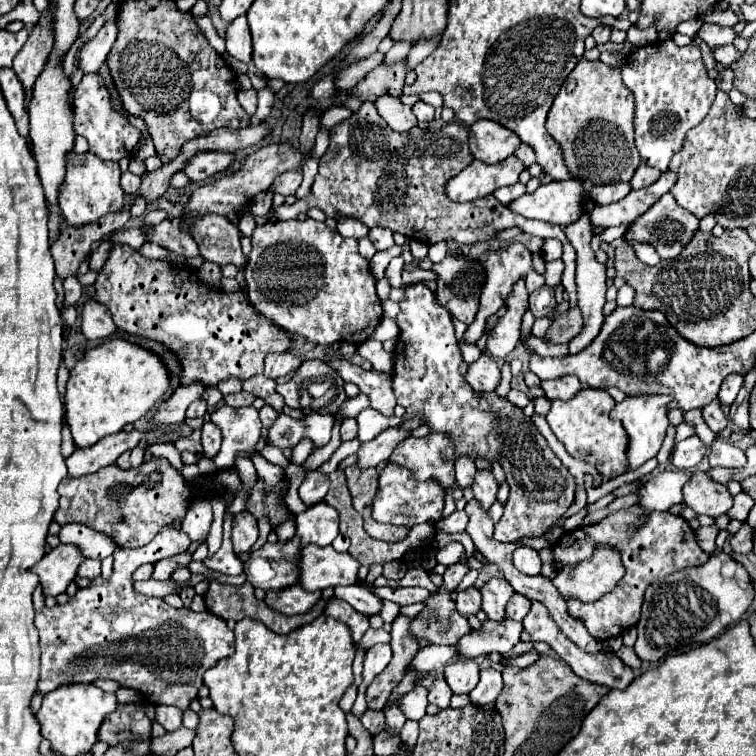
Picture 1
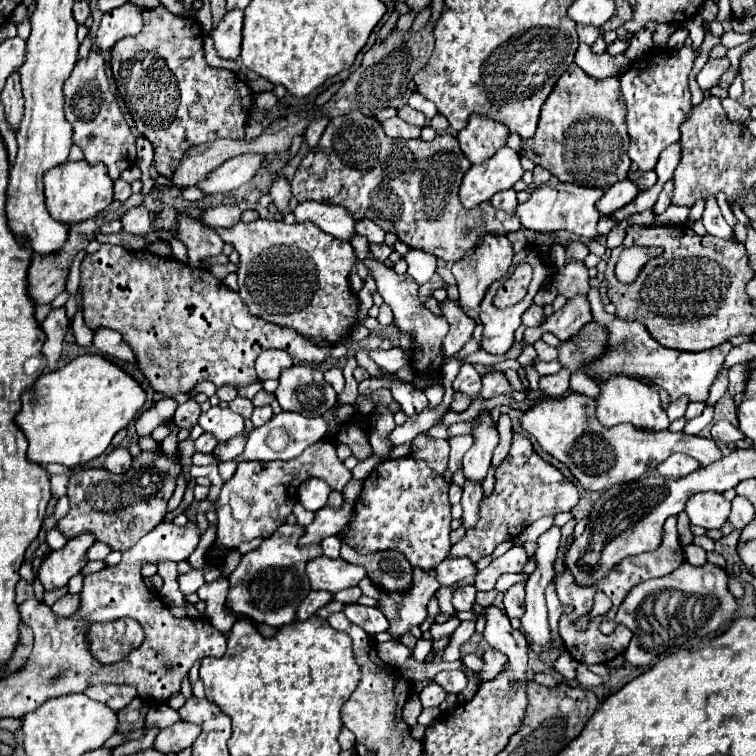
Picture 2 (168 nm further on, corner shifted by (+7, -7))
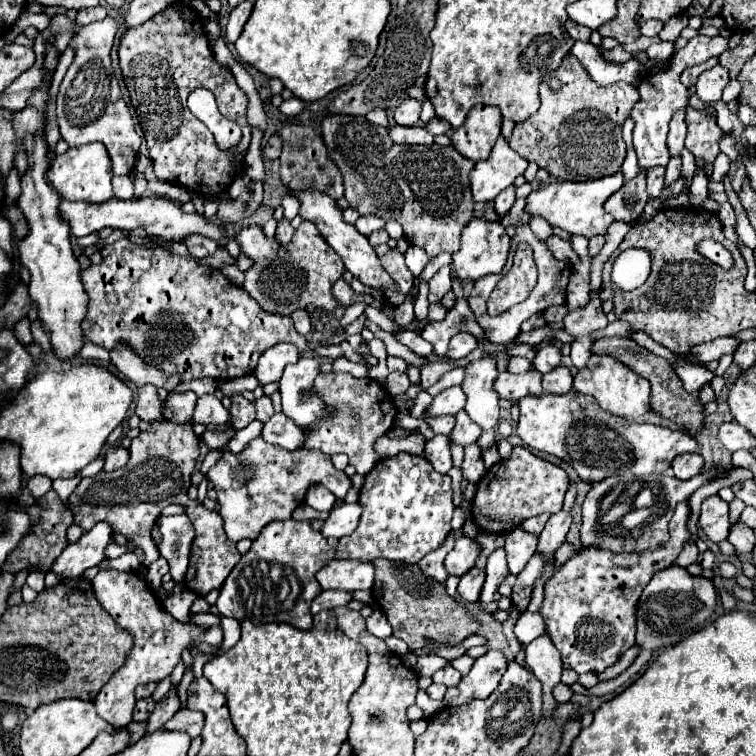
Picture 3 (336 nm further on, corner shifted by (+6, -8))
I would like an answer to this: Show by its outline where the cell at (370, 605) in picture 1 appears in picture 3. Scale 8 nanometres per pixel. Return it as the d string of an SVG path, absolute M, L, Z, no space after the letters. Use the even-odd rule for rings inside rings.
M373 610L373 614L367 618L367 630L377 638L389 638L393 634L391 624L381 610Z

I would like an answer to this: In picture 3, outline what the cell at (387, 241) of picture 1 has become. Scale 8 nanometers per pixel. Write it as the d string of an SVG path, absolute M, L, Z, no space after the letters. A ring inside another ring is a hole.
M359 216L359 220L355 222L355 228L357 228L363 236L369 236L373 230L383 228L383 226L385 226L385 222L383 222L381 218L377 218L377 216Z

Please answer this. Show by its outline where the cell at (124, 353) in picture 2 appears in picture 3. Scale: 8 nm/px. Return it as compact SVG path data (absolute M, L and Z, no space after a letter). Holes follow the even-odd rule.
M119 344L119 348L111 350L111 362L117 366L119 372L123 372L131 382L135 382L137 386L143 384L153 384L155 388L165 388L167 392L175 390L177 384L181 382L181 376L169 376L149 364L145 364L139 356L135 356L135 352L131 352L131 348L127 348L123 344Z

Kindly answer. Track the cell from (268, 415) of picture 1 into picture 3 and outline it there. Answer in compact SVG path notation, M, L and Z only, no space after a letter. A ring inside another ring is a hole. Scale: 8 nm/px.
M263 396L263 398L255 400L255 408L257 408L257 420L261 420L261 422L267 422L275 412L269 396Z

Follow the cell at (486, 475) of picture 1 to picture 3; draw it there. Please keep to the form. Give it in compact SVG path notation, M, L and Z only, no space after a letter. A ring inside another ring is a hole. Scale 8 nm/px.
M483 356L479 360L473 360L465 366L465 380L463 380L463 392L467 396L465 410L469 412L471 420L477 422L483 430L477 444L481 444L483 450L487 450L491 444L495 444L495 428L499 420L499 396L493 392L493 380L497 380L499 370L495 358Z

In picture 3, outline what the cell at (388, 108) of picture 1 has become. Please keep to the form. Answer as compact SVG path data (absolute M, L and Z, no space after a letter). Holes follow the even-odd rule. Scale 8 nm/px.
M393 126L389 128L389 136L397 144L433 144L435 140L423 126Z

